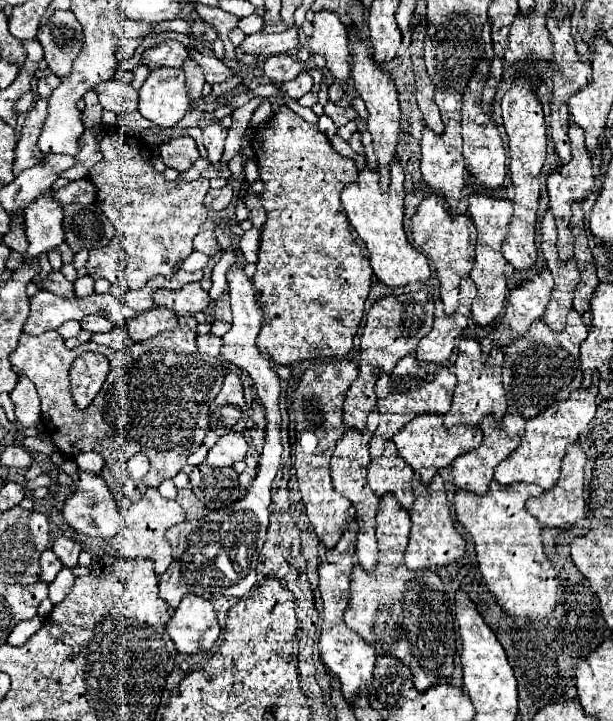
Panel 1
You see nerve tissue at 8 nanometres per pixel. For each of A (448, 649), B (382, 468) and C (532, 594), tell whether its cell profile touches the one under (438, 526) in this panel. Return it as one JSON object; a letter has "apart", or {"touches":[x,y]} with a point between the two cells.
{"A":{"touches":[407,547]},"B":{"touches":[413,493]},"C":{"touches":[453,516]}}

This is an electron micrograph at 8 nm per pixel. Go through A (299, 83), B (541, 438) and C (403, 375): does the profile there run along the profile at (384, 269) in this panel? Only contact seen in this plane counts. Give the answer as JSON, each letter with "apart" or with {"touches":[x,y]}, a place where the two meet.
{"A":"apart","B":"apart","C":"apart"}

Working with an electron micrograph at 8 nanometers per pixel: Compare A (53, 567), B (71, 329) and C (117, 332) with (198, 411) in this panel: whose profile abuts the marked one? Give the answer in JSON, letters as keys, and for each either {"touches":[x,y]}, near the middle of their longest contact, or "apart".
{"A":"apart","B":{"touches":[59,334]},"C":{"touches":[109,346]}}

